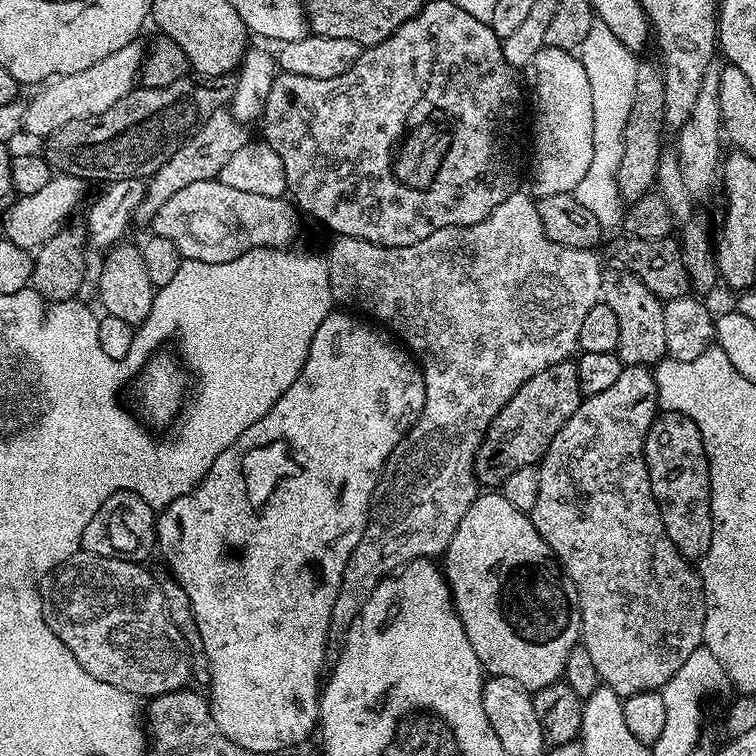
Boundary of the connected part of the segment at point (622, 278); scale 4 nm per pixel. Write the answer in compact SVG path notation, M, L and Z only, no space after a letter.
M608 266L600 274L600 298L618 318L618 346L615 353L625 366L655 366L668 356L664 304L634 274L624 268Z

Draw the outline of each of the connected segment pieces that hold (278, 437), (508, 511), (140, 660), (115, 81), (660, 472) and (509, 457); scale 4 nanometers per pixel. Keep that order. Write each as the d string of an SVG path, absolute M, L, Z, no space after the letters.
M344 310L328 313L322 326L314 330L310 354L298 378L294 378L290 390L286 390L286 394L282 394L282 398L278 398L278 402L274 402L271 410L261 420L254 422L250 430L243 432L230 447L218 454L218 458L214 458L214 466L210 466L210 470L193 492L170 502L170 506L162 509L156 518L158 552L164 555L164 560L168 563L167 571L179 582L182 590L186 590L186 598L190 598L190 606L194 610L194 622L198 622L198 634L202 634L202 646L206 650L212 679L210 703L214 722L218 722L218 730L222 730L222 734L226 734L230 742L238 742L238 746L254 750L258 754L280 752L291 744L302 743L312 731L317 731L322 691L320 671L324 668L324 651L329 651L330 648L330 614L334 610L334 598L338 598L344 567L366 530L368 509L372 506L376 480L384 469L386 458L394 450L394 446L398 446L401 438L412 429L426 402L424 373L420 371L412 353L375 323L355 318L360 319Z
M481 491L470 506L470 510L466 510L466 518L462 518L462 522L458 522L458 530L454 530L454 534L450 538L450 546L444 551L442 557L442 571L444 579L448 581L448 588L452 591L452 602L456 606L456 613L460 615L460 621L466 630L466 638L470 638L470 646L474 646L474 654L478 654L480 666L485 673L516 680L533 694L539 688L555 684L563 677L566 658L570 658L570 650L574 650L580 644L580 603L574 582L570 582L570 578L565 574L556 558L556 553L550 550L550 546L542 538L542 534L538 534L529 513L518 510L518 506L506 502L503 491Z
M81 550L48 573L40 585L46 626L50 626L50 630L62 638L66 650L78 658L78 666L82 666L86 674L94 674L98 682L110 682L110 686L118 686L120 692L127 692L135 698L181 691L192 674L192 658L182 634L178 634L178 626L174 626L170 614L166 614L160 581L144 567L143 563L134 560L119 560Z
M140 38L131 40L122 46L122 50L114 50L114 54L102 58L102 62L94 62L94 66L86 66L86 70L78 70L78 74L66 74L47 81L37 91L41 92L32 101L27 101L23 131L32 136L47 138L54 130L66 126L66 122L74 122L78 118L94 118L110 110L114 102L126 98L126 94L137 87L140 67L144 64L146 44L142 41Z
M661 411L646 434L644 457L646 470L650 474L650 486L654 490L654 498L662 514L662 526L666 526L670 542L674 542L678 554L685 556L689 562L699 561L700 557L706 554L706 550L710 550L712 507L710 506L710 470L698 426L694 426L694 422L686 414Z
M571 359L546 366L546 370L534 374L534 378L527 380L518 394L498 410L494 422L485 430L484 441L478 446L472 467L477 485L500 486L514 474L514 470L539 465L554 434L566 426L570 414L578 410L581 399L578 370Z

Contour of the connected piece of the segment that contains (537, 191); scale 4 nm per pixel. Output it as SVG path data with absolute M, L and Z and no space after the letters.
M547 46L538 50L534 58L530 58L522 70L522 76L527 91L529 88L536 99L536 113L532 116L531 195L539 198L550 194L575 193L578 182L582 182L586 169L590 166L590 158L594 155L594 106L590 102L590 78L586 78L586 70L579 55Z

